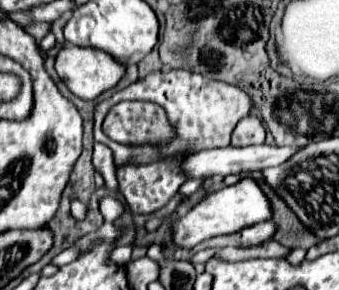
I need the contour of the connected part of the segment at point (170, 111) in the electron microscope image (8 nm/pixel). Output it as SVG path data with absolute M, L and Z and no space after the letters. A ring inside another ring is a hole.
M170 69L170 71L154 71L146 75L144 79L138 79L136 83L128 85L126 89L114 93L106 101L98 103L94 107L94 139L108 145L114 153L114 163L118 167L124 165L144 165L152 163L159 159L166 159L172 155L186 155L186 153L196 153L202 149L212 149L212 147L228 147L230 145L230 135L236 127L236 123L252 113L252 99L248 93L244 93L240 87L222 83L222 81L212 81L206 79L198 73L190 73L184 69ZM120 101L152 101L160 107L166 109L166 115L170 119L170 125L176 129L172 143L162 143L162 146L152 146L145 144L143 146L125 145L116 143L104 135L102 131L102 121L106 113Z

